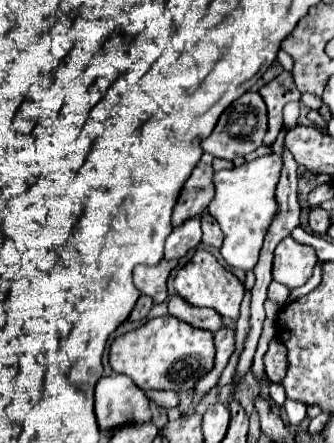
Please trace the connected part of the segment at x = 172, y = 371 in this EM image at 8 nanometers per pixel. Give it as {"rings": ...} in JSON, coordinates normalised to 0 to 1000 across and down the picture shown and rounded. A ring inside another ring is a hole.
{"rings":[[[497,711],[449,720],[437,734],[341,765],[329,779],[329,824],[347,842],[383,847],[419,878],[575,878],[641,828],[641,756],[581,743],[551,725]]]}

